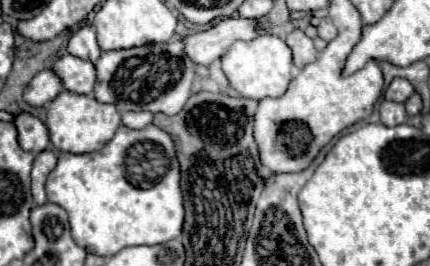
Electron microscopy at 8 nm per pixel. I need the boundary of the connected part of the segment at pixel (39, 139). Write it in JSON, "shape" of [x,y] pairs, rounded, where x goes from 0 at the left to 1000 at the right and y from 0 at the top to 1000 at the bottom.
{"shape":[[[65,425],[37,432],[37,485],[42,485],[47,553],[56,568],[98,575],[116,538],[107,470],[93,447],[84,447],[79,432],[65,432]]]}

